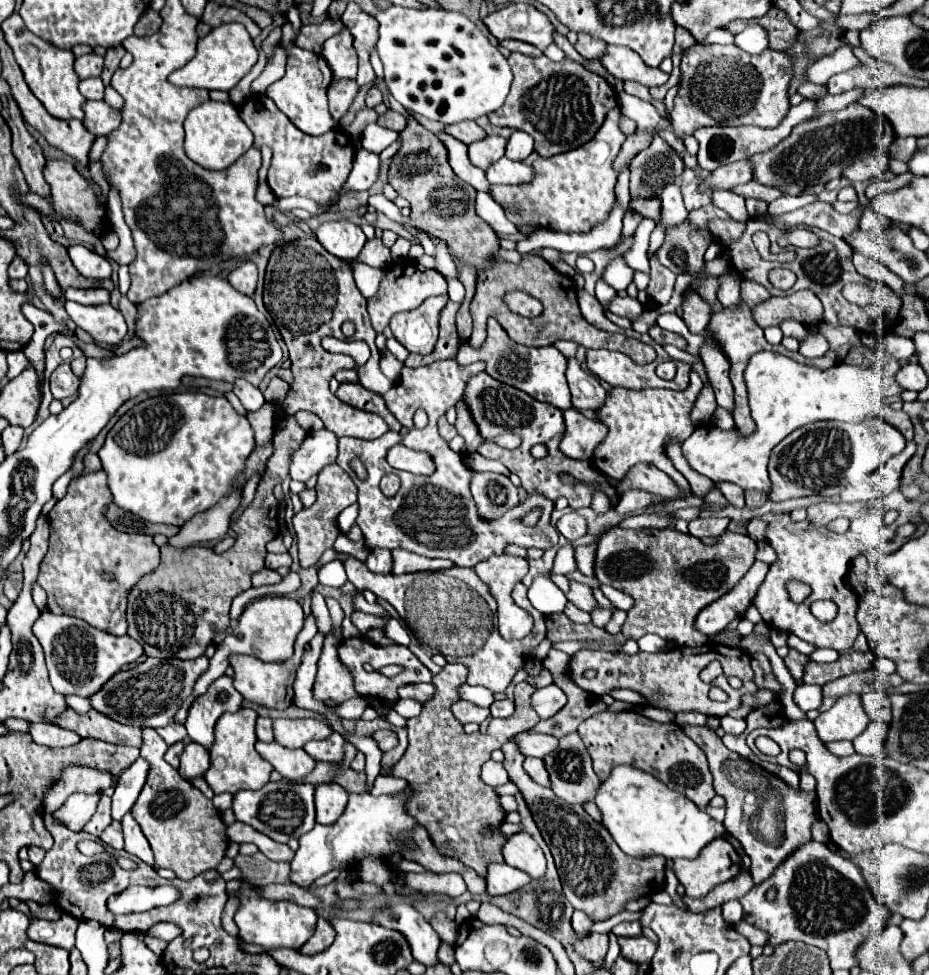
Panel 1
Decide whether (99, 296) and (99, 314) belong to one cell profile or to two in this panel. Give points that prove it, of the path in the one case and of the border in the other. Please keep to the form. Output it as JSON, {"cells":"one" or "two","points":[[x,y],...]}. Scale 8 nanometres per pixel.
{"cells":"two","points":[[65,300],[75,301],[80,305],[87,306],[103,305],[104,303],[110,302]]}

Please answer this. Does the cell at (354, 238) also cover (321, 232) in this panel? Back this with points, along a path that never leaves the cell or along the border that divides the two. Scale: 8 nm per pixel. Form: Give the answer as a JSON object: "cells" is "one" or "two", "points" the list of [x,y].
{"cells":"one","points":[[338,237]]}

